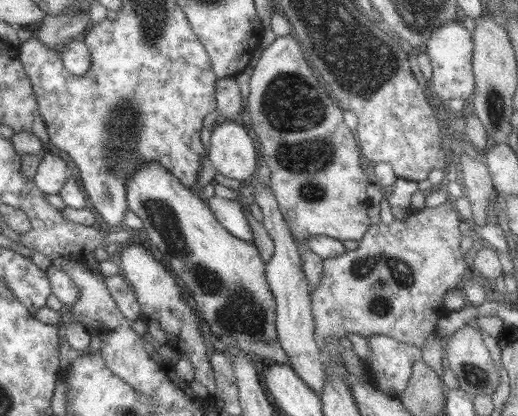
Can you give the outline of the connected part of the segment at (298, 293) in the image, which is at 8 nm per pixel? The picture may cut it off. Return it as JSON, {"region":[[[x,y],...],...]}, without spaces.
{"region":[[[269,183],[254,184],[254,202],[262,214],[264,230],[274,241],[273,256],[265,263],[265,281],[275,301],[275,323],[277,341],[290,361],[289,366],[298,374],[308,388],[318,395],[324,386],[325,373],[319,342],[314,332],[314,319],[310,309],[309,284],[301,269],[301,259],[296,245],[290,236],[288,225],[284,222],[275,196],[269,189]]]}

